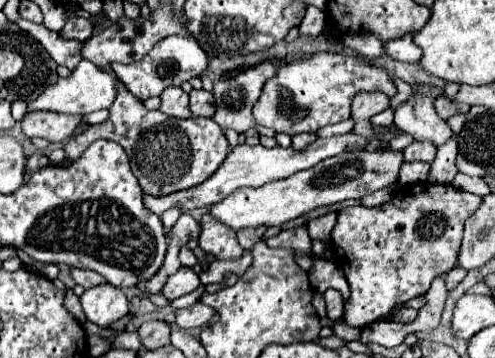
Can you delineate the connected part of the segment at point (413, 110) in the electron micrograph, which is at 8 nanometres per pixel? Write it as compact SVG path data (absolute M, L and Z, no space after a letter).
M413 84L413 96L395 108L395 126L415 140L429 140L435 146L445 144L451 138L451 128L433 108L433 102L441 94L445 92L439 86Z

